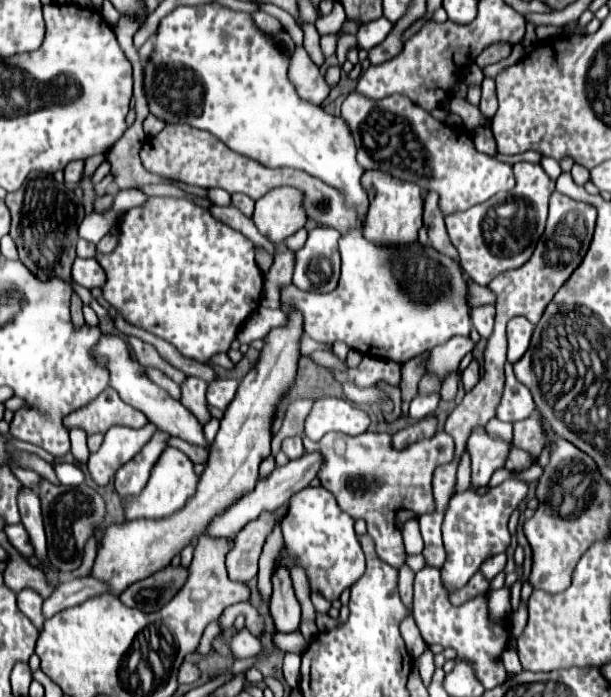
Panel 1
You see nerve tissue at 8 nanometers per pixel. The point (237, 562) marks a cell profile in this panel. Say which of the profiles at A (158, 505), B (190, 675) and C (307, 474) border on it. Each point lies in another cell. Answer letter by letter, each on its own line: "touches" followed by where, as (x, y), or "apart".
A: apart
B: apart
C: touches (259, 517)

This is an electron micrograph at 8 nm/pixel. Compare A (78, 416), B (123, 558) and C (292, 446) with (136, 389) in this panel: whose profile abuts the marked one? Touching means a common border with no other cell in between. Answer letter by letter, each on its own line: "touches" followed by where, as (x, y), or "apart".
A: touches (128, 403)
B: touches (213, 447)
C: apart

